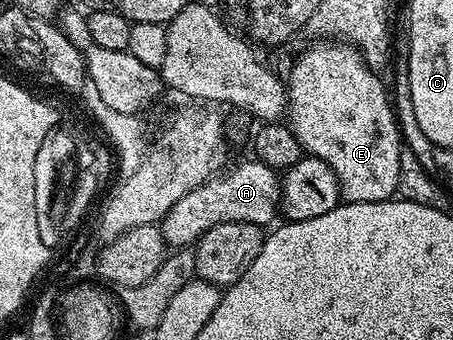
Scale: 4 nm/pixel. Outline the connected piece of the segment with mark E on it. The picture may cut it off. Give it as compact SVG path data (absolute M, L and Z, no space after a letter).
M315 40L315 43L296 60L291 66L291 75L285 78L287 88L287 110L285 115L286 125L290 127L293 136L299 141L302 149L312 158L325 160L329 168L339 181L339 196L343 202L385 202L396 197L399 188L399 173L401 172L401 135L399 132L399 120L395 116L392 95L376 71L367 67L367 62L359 54L354 46L338 40Z

